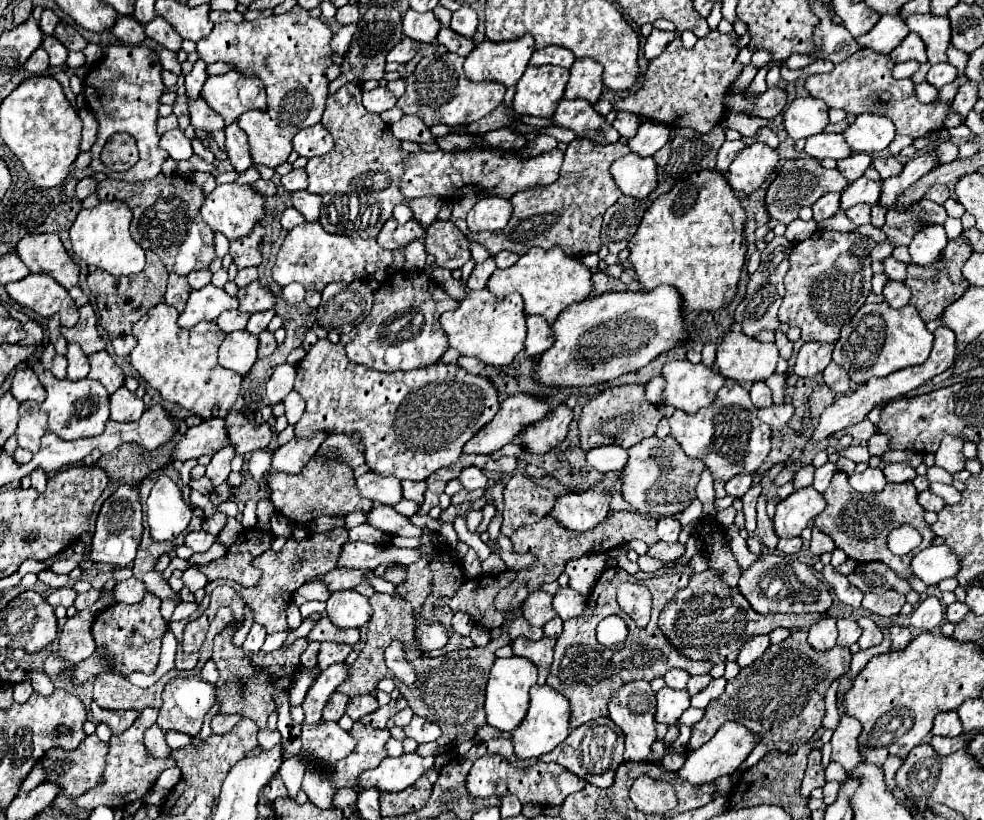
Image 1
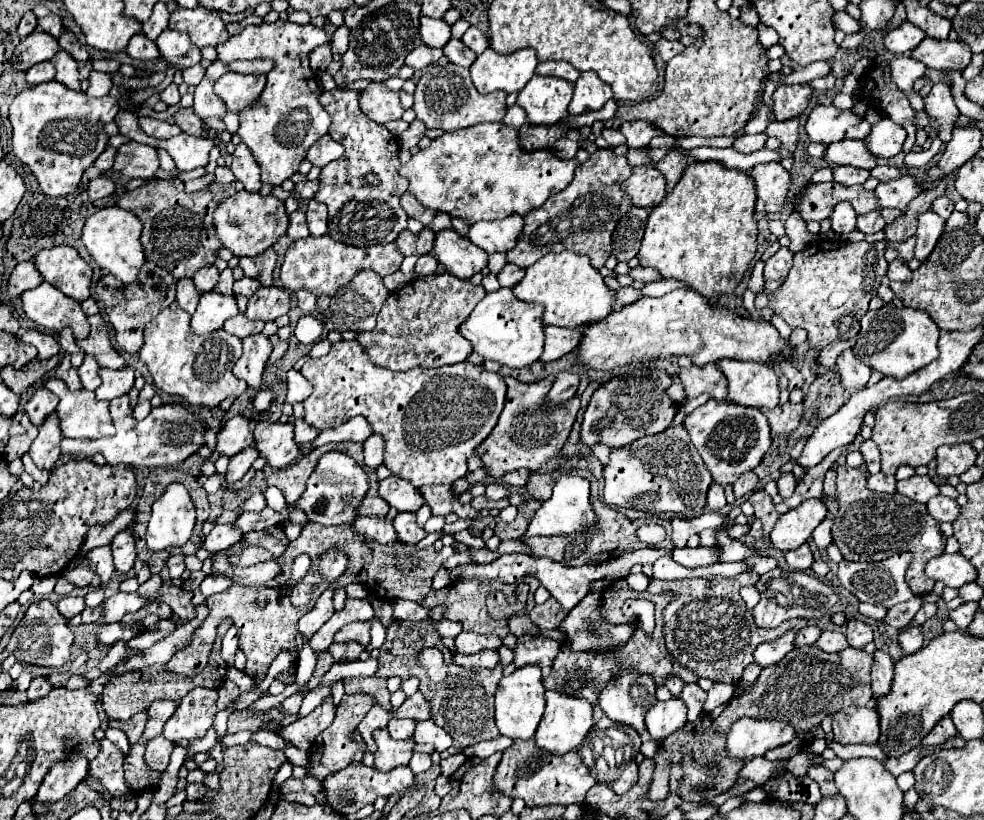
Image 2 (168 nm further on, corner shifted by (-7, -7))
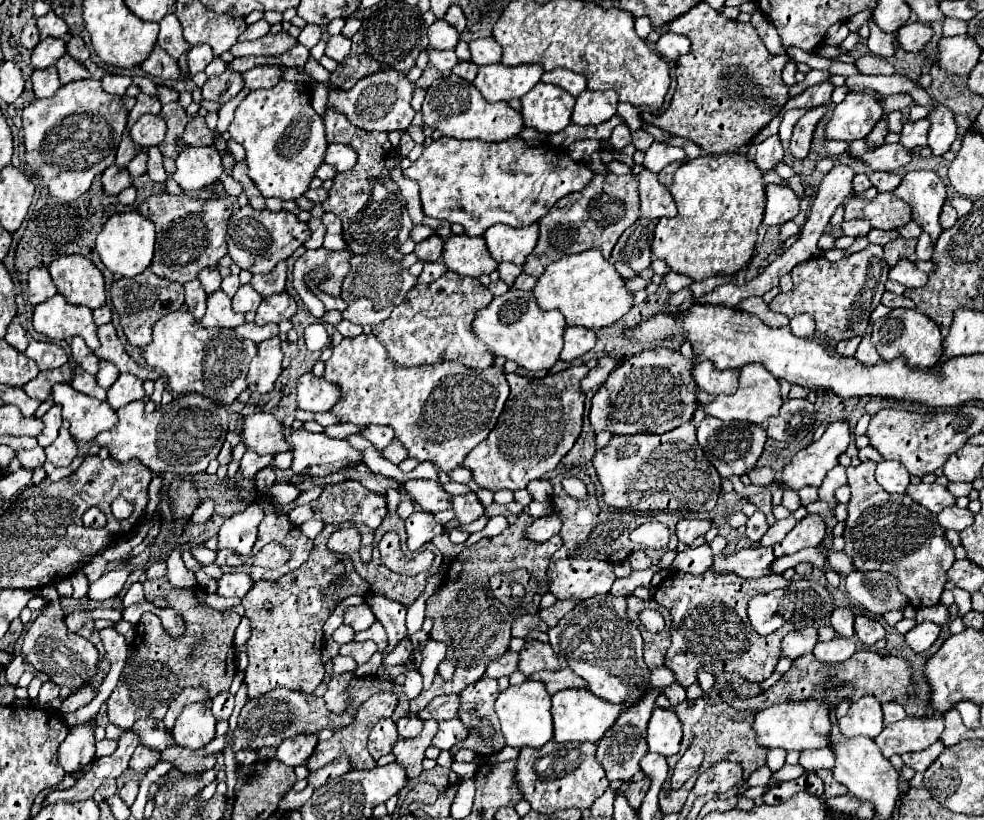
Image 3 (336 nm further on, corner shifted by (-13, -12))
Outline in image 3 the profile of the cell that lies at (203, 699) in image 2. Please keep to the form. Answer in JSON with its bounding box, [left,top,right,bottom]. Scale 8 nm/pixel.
[172,702,216,750]

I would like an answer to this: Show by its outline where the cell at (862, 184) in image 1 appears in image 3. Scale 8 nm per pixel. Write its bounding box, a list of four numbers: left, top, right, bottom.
[894,171,946,242]

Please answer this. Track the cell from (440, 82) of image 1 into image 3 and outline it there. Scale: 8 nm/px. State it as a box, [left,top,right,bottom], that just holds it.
[422,74,524,142]

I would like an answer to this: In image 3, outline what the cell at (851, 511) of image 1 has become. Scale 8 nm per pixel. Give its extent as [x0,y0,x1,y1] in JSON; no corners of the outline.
[844,462,954,608]

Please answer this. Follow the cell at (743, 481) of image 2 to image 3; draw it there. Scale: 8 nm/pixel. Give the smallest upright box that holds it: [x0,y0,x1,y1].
[750,468,774,486]

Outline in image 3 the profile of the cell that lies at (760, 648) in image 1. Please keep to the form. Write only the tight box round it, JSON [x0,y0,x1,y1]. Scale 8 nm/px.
[780,626,818,660]

